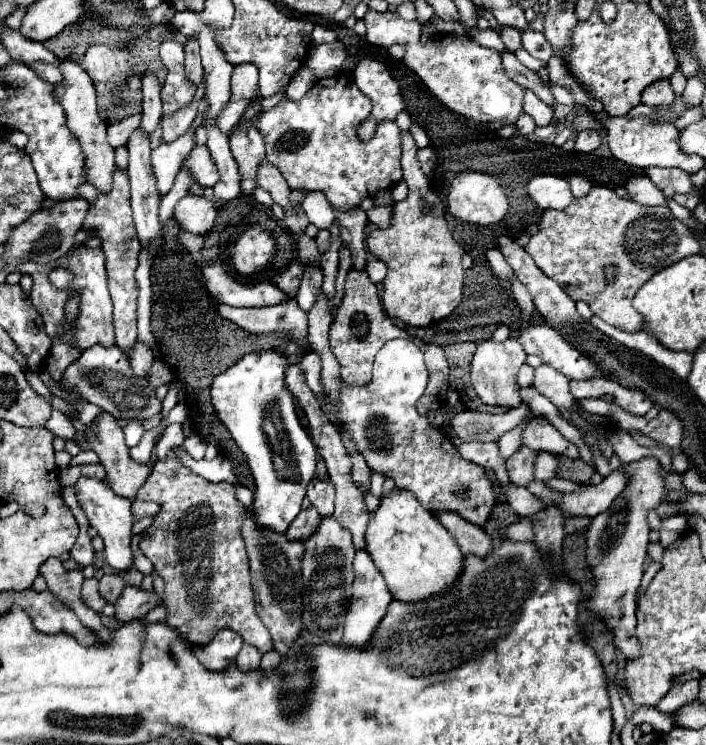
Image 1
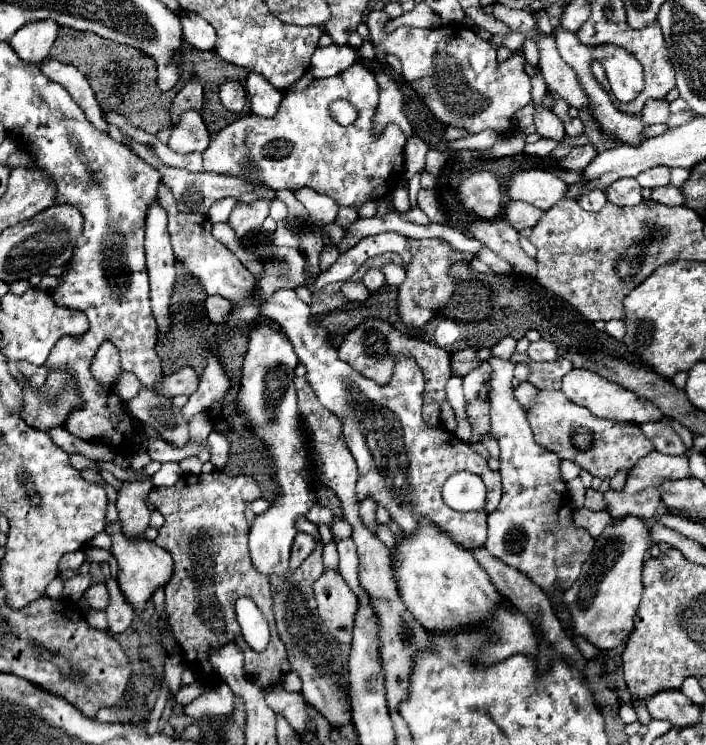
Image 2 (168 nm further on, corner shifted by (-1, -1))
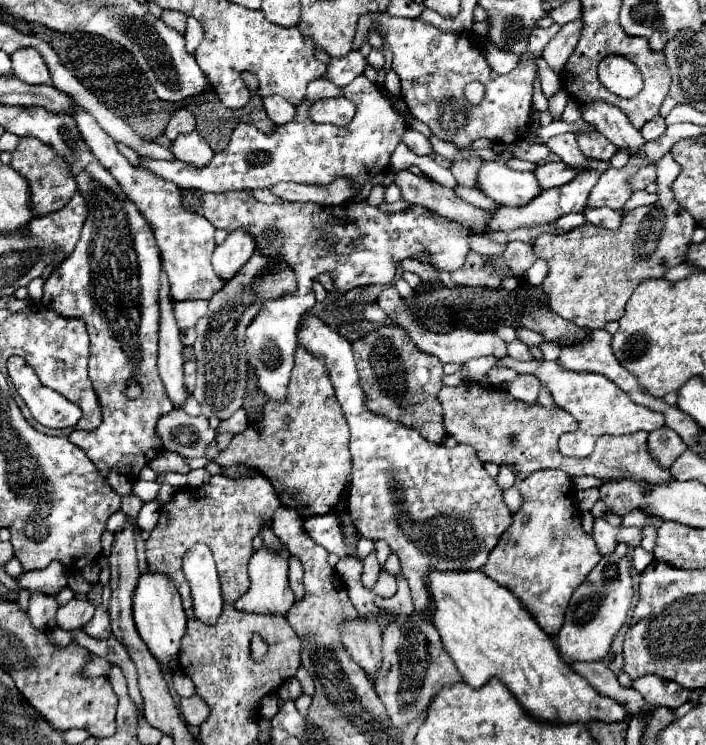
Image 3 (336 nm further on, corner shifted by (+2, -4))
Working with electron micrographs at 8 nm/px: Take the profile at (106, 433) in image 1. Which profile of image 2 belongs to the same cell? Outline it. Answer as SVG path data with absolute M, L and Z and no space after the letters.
M121 482L117 490L117 510L123 530L129 536L137 536L149 526L149 508L147 508L147 494L151 492L153 482Z

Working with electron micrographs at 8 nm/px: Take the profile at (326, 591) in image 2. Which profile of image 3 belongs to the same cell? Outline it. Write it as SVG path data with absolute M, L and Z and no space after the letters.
M356 619L344 623L342 641L348 649L350 657L364 669L368 679L376 683L378 669L382 665L382 649L380 649L380 627L374 619Z

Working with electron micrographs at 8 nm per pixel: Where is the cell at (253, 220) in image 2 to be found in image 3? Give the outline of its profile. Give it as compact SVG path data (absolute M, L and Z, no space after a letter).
M240 229L234 233L228 233L226 241L214 249L214 255L212 255L214 273L220 275L220 279L230 281L248 263L252 253L254 253L254 241L250 233Z

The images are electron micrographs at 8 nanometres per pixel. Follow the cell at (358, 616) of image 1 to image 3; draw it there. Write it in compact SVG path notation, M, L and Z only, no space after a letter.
M334 513L308 517L308 519L304 521L304 529L306 529L306 533L308 533L318 545L322 545L326 551L336 553L336 555L340 555L342 559L346 557L344 537L342 537L340 525L336 523L336 515L334 515Z

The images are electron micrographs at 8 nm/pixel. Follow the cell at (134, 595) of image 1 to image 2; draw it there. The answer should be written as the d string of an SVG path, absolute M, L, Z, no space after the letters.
M102 563L101 569L107 582L107 590L111 594L111 602L105 608L107 618L109 618L109 632L119 634L119 632L125 632L129 628L129 624L133 620L133 606L127 602L127 598L119 590L117 580L111 576L109 565Z

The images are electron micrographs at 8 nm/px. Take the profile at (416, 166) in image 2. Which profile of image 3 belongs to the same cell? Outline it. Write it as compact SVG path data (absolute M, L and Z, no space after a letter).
M406 129L404 131L404 137L402 137L402 143L416 155L432 155L432 145L428 141L428 137L424 137L422 133L414 131L414 129Z

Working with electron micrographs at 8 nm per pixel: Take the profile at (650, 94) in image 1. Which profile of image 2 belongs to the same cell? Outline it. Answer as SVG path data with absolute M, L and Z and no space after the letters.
M665 98L661 100L647 100L643 108L643 120L647 124L659 124L659 122L667 122L671 116L669 112L669 102Z

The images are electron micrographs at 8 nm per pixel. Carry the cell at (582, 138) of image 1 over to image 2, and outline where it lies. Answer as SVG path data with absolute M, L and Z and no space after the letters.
M575 146L565 158L559 160L559 164L565 170L581 172L581 170L585 170L593 162L595 156L597 156L597 152L595 152L593 146Z

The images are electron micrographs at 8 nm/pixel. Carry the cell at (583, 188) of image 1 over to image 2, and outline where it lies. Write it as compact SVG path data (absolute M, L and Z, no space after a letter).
M591 190L591 192L583 194L583 198L577 198L577 202L579 202L579 206L581 206L583 210L597 212L597 210L601 210L601 208L605 206L607 196L605 196L603 190Z

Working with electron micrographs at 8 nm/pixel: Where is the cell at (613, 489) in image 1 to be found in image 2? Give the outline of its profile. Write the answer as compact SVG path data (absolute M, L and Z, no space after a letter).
M651 452L645 458L641 458L637 462L637 466L633 466L633 470L629 470L629 476L625 480L623 490L607 490L603 494L605 502L607 502L607 514L611 514L613 518L625 516L625 514L633 514L639 516L643 520L651 520L655 516L655 510L661 502L661 484L667 480L679 480L679 478L687 478L689 476L689 462L687 458L681 456L667 456L667 454L659 454L659 452Z

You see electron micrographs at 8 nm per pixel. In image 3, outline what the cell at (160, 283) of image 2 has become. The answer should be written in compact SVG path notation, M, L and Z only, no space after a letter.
M162 271L162 287L160 287L160 351L158 351L158 371L166 385L168 397L176 409L180 409L186 399L190 397L184 385L184 357L182 357L182 343L180 343L180 329L176 325L172 313L172 297L168 293L168 277Z

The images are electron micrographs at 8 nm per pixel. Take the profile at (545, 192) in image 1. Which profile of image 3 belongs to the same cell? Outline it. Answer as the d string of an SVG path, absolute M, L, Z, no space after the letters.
M504 157L496 161L482 161L478 171L478 189L496 203L514 207L530 203L530 199L542 191L534 173L510 169Z

